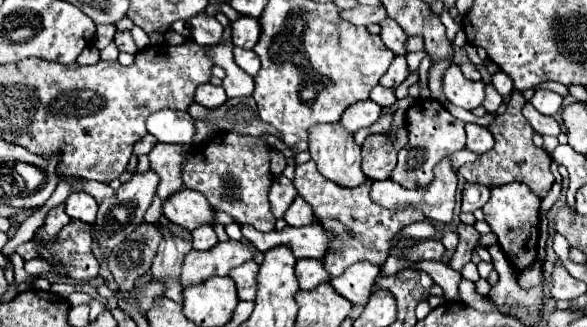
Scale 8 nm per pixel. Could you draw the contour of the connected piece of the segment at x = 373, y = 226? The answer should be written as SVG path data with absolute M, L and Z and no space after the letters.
M312 160L296 166L296 176L292 182L294 182L298 194L312 206L316 220L322 226L332 226L332 232L338 236L338 240L332 244L330 252L324 256L324 266L332 276L340 276L348 266L352 266L354 262L360 262L360 260L370 260L370 262L382 266L384 260L388 258L388 252L392 246L390 240L400 232L400 228L404 228L412 222L424 220L424 214L414 208L392 212L392 210L376 206L368 196L370 180L368 180L368 184L364 184L364 188L358 186L354 190L332 184L316 170L316 164Z

